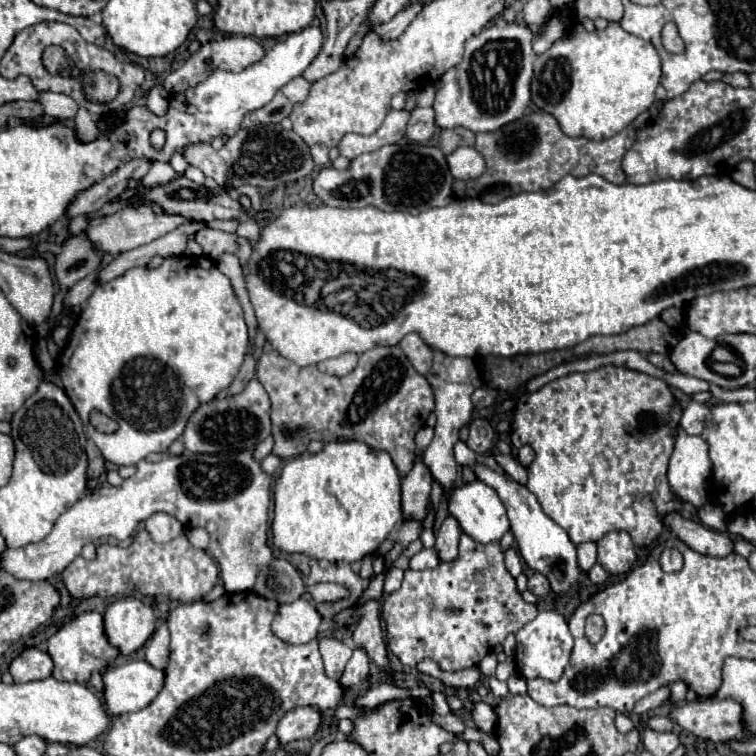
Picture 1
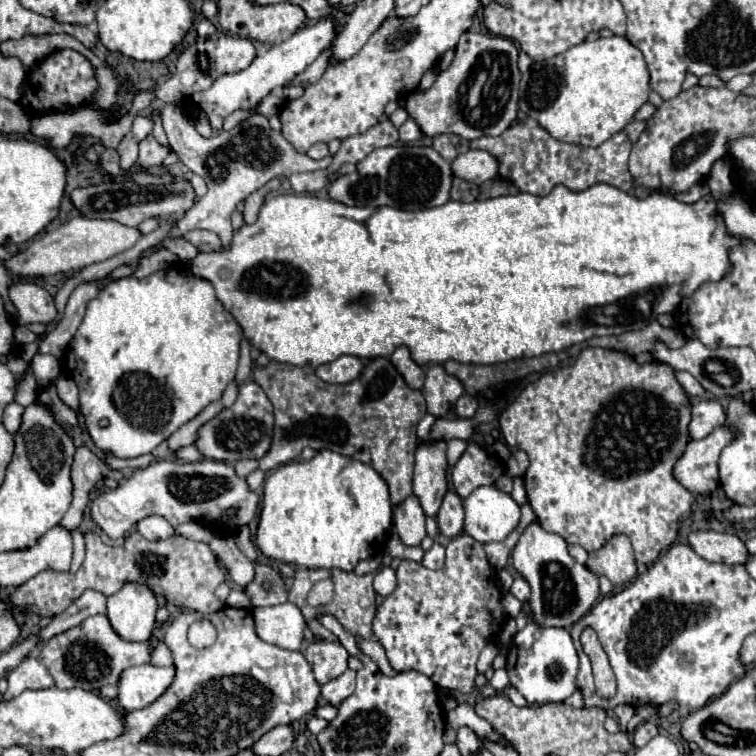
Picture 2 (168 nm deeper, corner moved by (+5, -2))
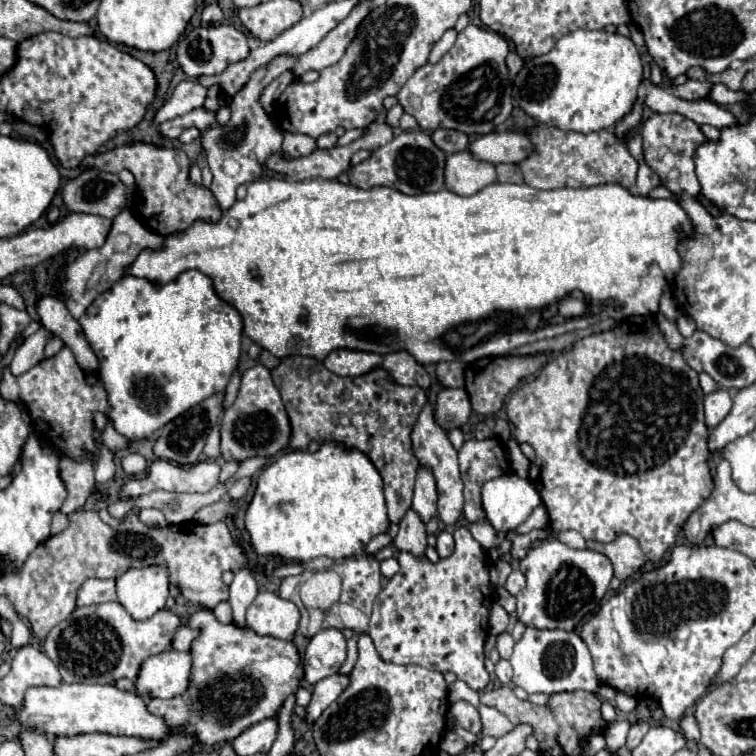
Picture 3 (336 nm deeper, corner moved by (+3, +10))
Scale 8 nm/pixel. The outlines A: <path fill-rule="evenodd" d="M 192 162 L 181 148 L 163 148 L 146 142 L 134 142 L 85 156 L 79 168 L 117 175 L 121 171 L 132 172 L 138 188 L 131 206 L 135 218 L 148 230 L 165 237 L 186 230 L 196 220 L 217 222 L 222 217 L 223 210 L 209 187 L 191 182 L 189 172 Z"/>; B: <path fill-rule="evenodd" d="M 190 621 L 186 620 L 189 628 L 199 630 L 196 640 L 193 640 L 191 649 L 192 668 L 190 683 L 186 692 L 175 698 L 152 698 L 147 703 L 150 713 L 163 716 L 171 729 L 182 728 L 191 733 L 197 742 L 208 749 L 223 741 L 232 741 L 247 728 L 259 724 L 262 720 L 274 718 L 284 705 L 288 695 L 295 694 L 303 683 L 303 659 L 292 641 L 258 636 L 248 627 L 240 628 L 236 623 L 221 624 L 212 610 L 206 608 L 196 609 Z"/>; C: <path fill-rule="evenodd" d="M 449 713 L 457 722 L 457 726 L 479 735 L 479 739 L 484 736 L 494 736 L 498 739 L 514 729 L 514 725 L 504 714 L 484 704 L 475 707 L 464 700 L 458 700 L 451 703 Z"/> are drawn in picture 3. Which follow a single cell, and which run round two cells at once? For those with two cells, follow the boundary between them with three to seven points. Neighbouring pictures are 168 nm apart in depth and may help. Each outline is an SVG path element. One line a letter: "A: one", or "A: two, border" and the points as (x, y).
A: one
B: one
C: two, border (477, 707), (476, 709), (481, 721), (480, 734)

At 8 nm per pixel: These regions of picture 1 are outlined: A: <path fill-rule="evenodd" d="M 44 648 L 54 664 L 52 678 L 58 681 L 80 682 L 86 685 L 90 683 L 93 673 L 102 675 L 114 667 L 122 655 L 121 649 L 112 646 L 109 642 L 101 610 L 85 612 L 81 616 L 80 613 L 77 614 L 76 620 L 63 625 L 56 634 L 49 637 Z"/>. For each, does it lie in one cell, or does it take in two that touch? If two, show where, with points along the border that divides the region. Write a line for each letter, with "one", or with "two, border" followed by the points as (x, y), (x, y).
A: one

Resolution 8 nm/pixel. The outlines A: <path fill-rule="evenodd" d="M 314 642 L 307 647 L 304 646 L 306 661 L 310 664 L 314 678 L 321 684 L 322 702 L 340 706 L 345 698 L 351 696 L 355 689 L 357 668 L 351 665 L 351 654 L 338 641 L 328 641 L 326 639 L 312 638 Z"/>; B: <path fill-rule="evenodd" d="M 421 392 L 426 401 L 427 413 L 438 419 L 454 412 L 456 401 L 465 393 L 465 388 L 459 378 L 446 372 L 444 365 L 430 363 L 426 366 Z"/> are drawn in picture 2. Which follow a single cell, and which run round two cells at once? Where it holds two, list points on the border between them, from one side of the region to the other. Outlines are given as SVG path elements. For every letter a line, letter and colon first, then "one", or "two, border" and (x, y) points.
A: two, border (351, 665), (342, 673), (321, 685)
B: one

